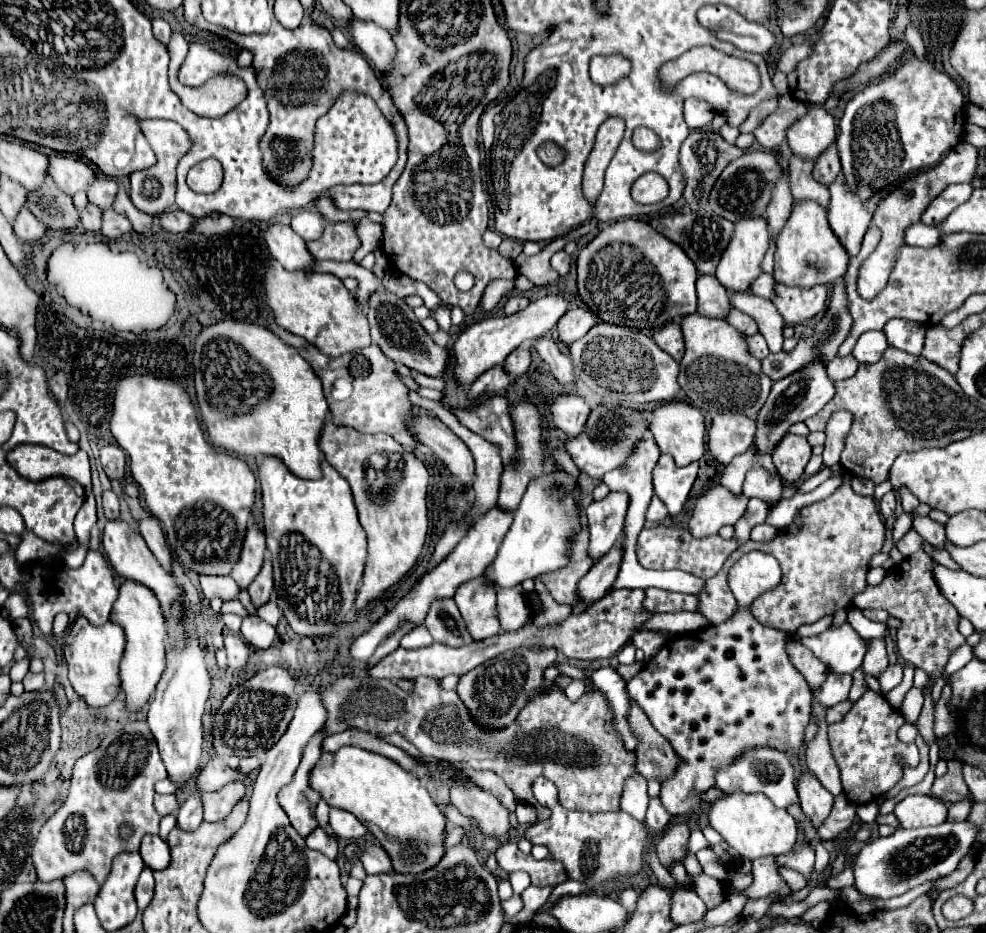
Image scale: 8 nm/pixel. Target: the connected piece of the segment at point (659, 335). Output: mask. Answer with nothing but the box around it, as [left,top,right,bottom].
[653,322,685,362]

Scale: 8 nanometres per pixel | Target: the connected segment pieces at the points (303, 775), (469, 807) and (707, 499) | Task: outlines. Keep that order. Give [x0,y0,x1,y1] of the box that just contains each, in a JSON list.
[[279,732,323,838],[451,776,509,836],[689,486,747,538]]

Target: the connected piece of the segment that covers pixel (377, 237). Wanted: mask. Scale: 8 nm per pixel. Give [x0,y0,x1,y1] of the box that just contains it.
[353,218,383,262]

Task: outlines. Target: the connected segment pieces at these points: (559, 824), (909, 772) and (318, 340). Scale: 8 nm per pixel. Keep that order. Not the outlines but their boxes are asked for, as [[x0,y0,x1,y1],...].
[[525,778,647,890],[881,734,930,800],[265,260,371,358]]

